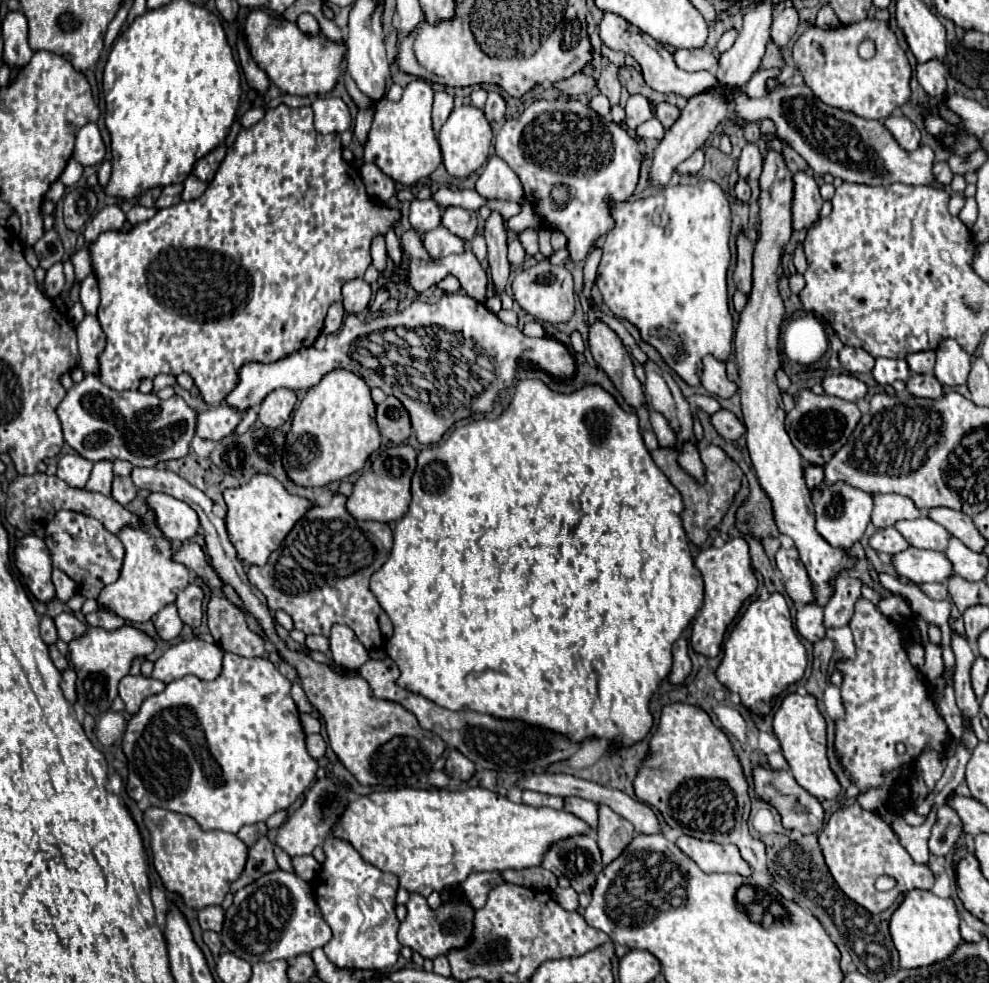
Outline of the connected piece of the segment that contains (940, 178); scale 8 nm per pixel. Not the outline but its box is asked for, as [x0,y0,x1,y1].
[933,161,953,185]

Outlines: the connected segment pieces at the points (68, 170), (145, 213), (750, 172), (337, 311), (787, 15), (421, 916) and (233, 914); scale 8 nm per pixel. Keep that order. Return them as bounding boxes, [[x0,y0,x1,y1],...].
[[59,157,83,187],[126,204,155,226],[737,143,763,179],[323,303,345,333],[771,7,799,47],[399,893,475,959],[221,869,331,963]]

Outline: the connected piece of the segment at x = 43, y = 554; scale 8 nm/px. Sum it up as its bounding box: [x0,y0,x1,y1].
[15,535,55,603]

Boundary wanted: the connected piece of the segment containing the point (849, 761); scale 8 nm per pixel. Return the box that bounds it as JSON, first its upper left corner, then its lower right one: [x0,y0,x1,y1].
[835,597,951,793]

